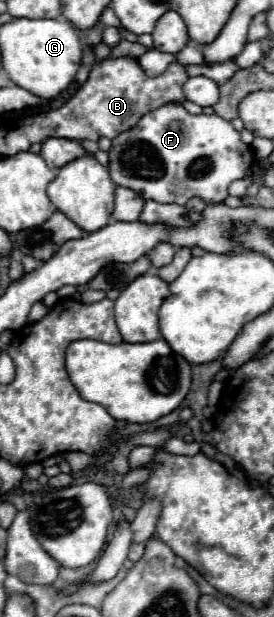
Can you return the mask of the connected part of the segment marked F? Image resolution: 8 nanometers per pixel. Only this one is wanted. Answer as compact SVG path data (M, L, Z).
M166 104L148 112L140 122L112 140L110 178L114 184L136 190L144 200L186 204L198 196L206 204L222 202L230 182L244 178L254 154L240 140L232 124L216 114L188 114L182 106Z

